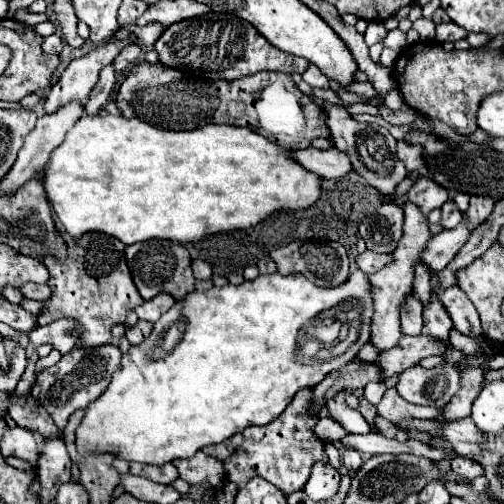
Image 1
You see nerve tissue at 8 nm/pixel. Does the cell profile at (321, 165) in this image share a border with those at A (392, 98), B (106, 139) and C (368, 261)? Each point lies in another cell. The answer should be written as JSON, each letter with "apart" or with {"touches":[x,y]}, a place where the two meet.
{"A":"apart","B":{"touches":[304,167]},"C":"apart"}

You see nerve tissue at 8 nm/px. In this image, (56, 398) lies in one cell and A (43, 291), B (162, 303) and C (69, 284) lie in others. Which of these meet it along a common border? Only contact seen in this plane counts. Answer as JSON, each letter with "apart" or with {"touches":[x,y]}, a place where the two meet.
{"A":"apart","B":"apart","C":{"touches":[96,346]}}

